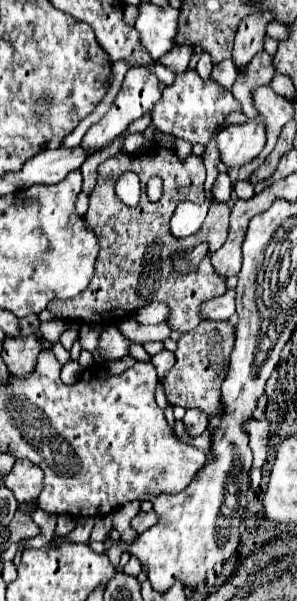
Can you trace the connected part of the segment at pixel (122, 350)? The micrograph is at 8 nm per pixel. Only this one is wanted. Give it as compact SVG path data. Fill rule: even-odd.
M108 326L108 328L102 330L100 356L106 362L122 360L124 356L128 356L128 348L130 348L130 340L116 326Z

